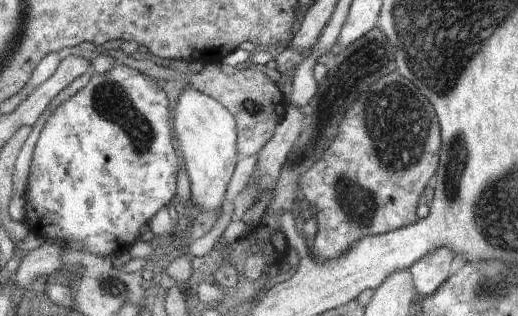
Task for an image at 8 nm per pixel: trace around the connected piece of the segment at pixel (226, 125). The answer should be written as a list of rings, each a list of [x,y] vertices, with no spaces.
[[[186,87],[179,93],[175,104],[174,126],[190,180],[191,199],[193,204],[199,204],[201,210],[206,211],[219,208],[223,202],[223,194],[239,154],[235,144],[237,130],[233,115],[223,104],[193,87]]]

